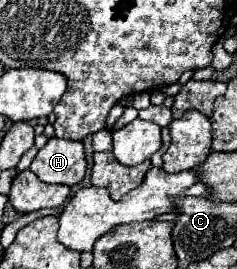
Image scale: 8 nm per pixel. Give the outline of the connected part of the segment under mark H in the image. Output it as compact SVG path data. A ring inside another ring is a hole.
M51 138L33 158L29 170L45 184L75 186L83 180L87 160L81 142Z

